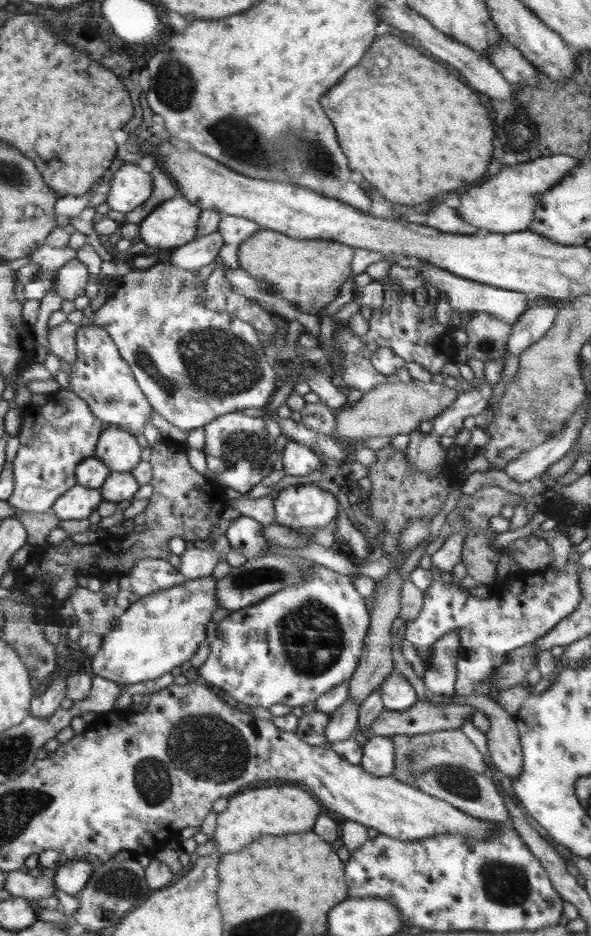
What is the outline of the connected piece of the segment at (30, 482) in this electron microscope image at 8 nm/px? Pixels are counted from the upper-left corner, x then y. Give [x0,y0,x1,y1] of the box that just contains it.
[7,388,106,512]

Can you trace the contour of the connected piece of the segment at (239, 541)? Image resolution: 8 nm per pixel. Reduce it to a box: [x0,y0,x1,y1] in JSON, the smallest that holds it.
[224,514,268,560]

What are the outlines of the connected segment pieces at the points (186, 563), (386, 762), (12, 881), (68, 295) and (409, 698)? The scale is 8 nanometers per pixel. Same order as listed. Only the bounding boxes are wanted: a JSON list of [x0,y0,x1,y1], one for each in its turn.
[[178,545,226,580],[359,736,394,776],[5,869,55,902],[52,259,89,301],[379,672,418,710]]

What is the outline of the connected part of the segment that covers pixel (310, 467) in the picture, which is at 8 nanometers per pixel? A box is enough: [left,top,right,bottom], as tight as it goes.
[280,439,321,476]

